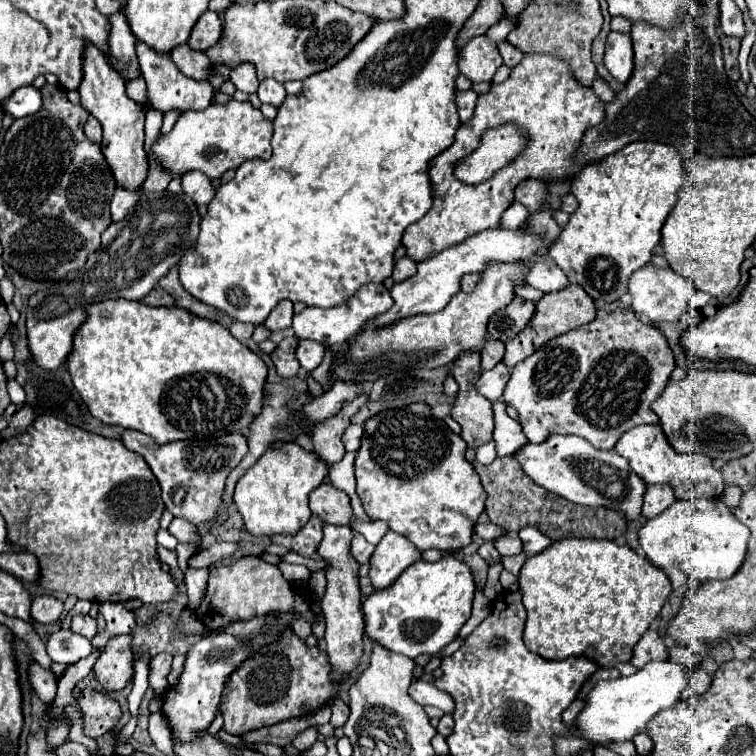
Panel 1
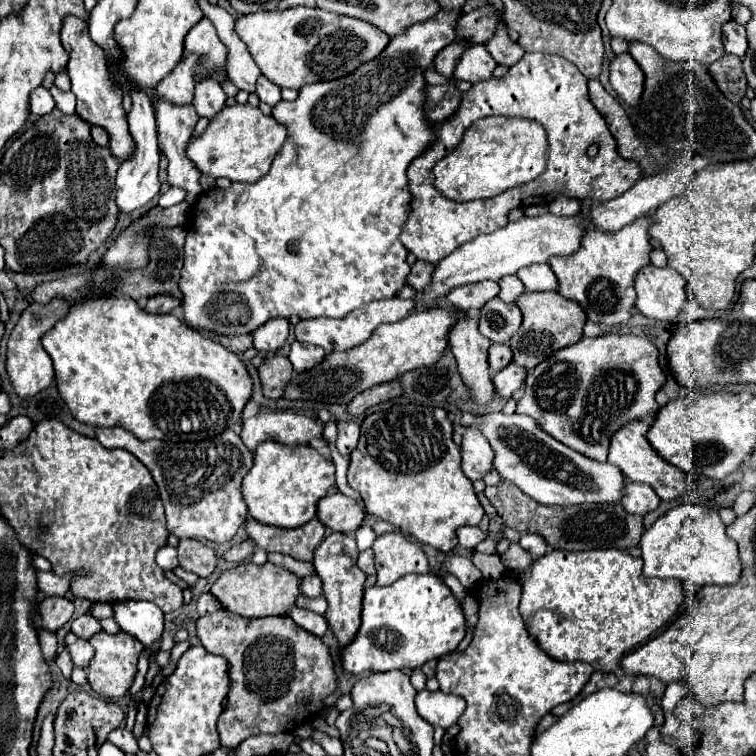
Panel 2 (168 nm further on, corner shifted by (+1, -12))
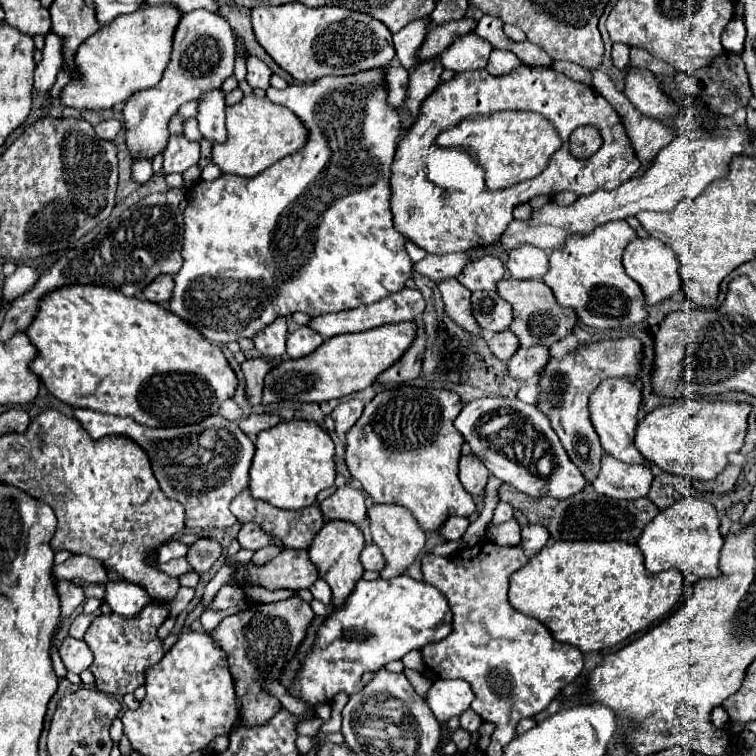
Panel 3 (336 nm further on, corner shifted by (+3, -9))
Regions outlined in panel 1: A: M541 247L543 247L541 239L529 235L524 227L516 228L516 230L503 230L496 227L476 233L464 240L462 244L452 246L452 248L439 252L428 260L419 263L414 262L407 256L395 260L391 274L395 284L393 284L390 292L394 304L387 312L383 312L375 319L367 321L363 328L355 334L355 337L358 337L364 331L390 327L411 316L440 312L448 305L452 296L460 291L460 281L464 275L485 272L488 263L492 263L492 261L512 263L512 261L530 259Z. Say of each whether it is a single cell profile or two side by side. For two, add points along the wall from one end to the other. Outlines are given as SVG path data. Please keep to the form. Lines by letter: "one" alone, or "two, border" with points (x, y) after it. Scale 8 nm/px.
A: two, border (417, 263), (416, 271), (411, 276), (395, 283)

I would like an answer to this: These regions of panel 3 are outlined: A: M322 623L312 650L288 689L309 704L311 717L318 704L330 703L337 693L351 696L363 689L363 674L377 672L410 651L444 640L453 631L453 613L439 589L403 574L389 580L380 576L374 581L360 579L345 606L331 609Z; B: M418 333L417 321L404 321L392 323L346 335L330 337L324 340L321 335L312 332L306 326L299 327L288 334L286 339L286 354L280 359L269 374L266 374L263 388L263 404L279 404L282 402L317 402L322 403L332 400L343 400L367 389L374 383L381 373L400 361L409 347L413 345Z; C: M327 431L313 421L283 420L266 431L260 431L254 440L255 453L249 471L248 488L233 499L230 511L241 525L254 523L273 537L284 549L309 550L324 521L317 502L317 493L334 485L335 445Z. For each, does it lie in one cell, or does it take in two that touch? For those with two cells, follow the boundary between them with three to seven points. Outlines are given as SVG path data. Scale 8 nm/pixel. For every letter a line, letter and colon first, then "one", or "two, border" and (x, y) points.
A: one
B: two, border (324, 340), (317, 348), (305, 356), (298, 358), (285, 357)
C: two, border (248, 487), (250, 495), (254, 499), (263, 500), (276, 508), (296, 510), (316, 504)

